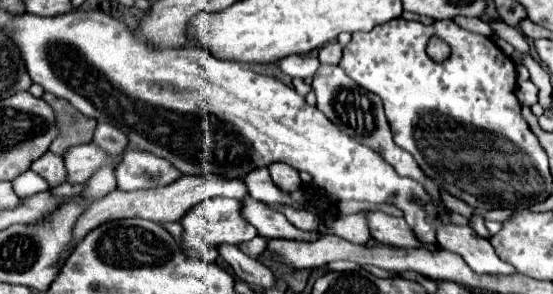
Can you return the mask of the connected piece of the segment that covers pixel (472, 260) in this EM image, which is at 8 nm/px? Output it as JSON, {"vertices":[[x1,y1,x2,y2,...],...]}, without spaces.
{"vertices":[[440,220,436,224,436,242,440,248,460,254,464,262,478,274,512,274,514,268,502,262,490,242,478,236,470,226,458,226]]}

